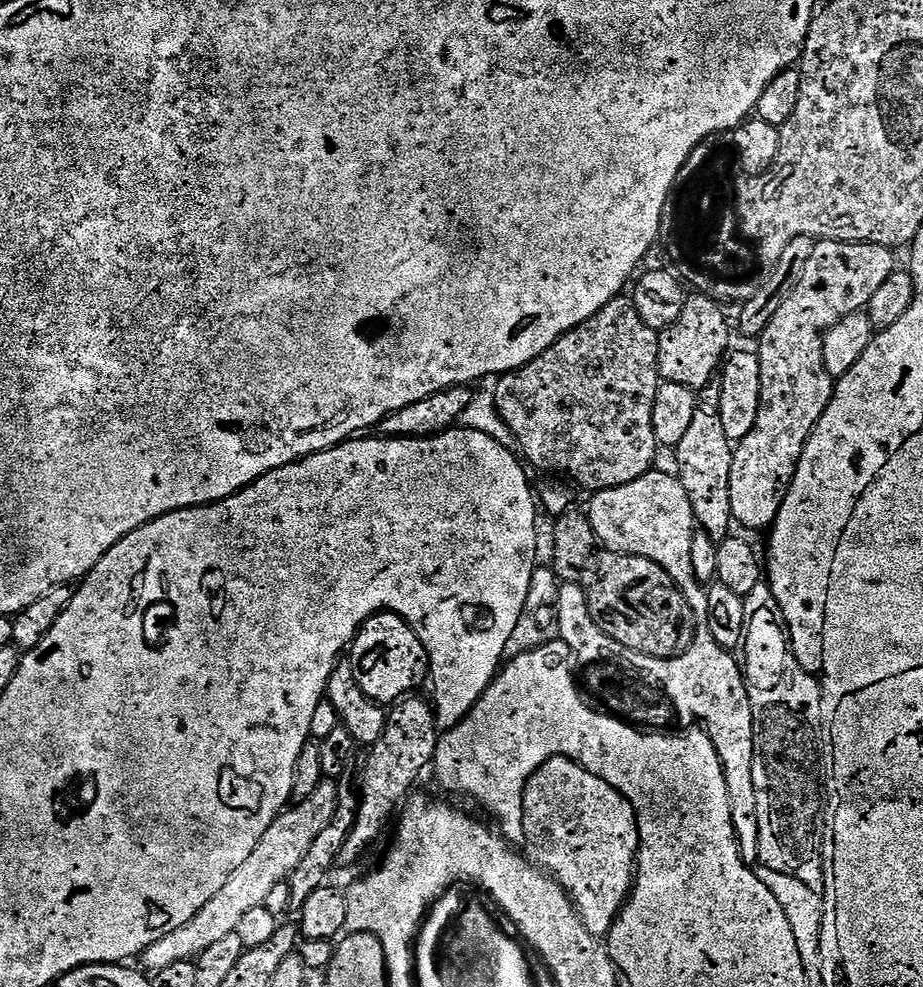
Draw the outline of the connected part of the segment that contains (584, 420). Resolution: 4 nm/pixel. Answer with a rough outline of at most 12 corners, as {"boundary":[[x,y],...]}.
{"boundary":[[621,294],[495,381],[529,465],[653,471],[660,338]]}

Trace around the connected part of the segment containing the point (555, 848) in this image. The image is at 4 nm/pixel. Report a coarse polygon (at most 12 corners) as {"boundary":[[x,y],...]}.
{"boundary":[[574,760],[524,781],[524,835],[604,938],[632,891],[630,802]]}

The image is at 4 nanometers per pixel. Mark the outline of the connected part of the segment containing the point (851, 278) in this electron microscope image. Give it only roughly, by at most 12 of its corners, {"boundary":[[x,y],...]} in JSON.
{"boundary":[[822,240],[758,338],[733,521],[771,529],[832,401],[824,333],[867,309],[893,249]]}

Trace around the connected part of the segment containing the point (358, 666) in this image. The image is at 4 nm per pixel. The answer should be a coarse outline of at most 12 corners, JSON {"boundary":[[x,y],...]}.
{"boundary":[[393,612],[350,645],[363,698],[392,706],[425,687],[430,661]]}

